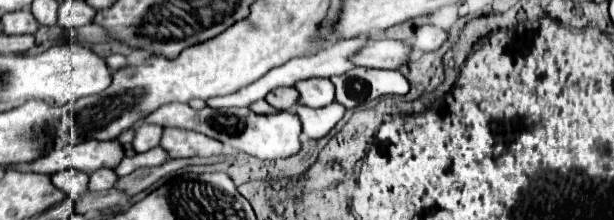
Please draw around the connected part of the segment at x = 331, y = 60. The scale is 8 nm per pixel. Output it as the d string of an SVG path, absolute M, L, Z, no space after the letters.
M356 36L356 38L340 38L336 40L332 46L320 50L318 54L312 54L312 56L304 56L304 58L292 58L288 60L288 64L282 64L282 66L276 66L274 70L268 70L262 78L258 78L256 82L240 88L238 92L230 94L230 96L214 96L214 98L208 98L206 104L212 106L212 108L228 108L228 106L250 106L252 102L264 98L268 94L268 90L276 88L276 86L294 86L298 80L304 80L304 78L330 78L330 76L336 76L336 74L344 74L348 72L350 68L354 68L356 64L352 62L352 56L360 52L360 48L364 48L364 44L368 44L370 38L368 36Z

